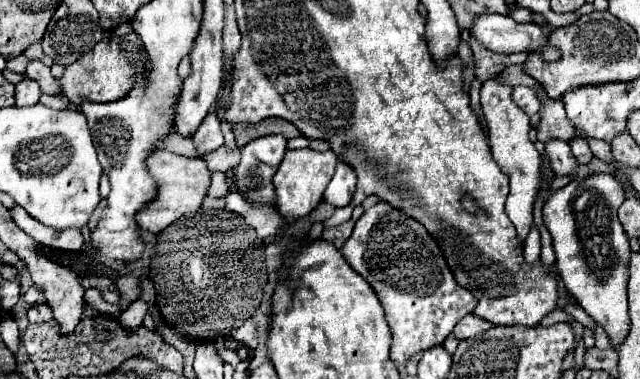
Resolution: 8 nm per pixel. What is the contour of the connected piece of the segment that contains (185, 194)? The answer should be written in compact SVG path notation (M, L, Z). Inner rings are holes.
M156 150L148 158L148 172L160 184L160 192L154 202L150 202L144 210L140 210L140 214L136 216L136 222L142 230L152 232L152 234L162 232L174 220L178 220L180 216L184 216L188 212L198 212L204 202L204 196L210 188L210 180L212 180L210 178L212 172L208 170L208 166L202 158L186 158L186 156L168 152L168 150Z

